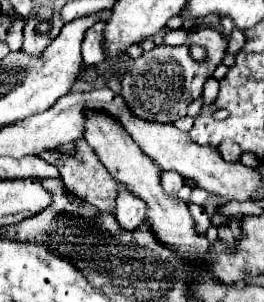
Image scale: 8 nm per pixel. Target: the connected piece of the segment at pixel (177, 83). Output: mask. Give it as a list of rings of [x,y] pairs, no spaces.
[[[200,27],[200,29],[188,31],[188,41],[194,41],[206,47],[208,59],[204,63],[196,63],[190,57],[188,43],[180,47],[156,45],[152,51],[144,51],[138,59],[126,61],[120,95],[132,115],[142,117],[144,121],[152,121],[152,123],[174,123],[186,117],[188,105],[200,97],[206,79],[212,77],[214,69],[222,63],[228,49],[226,37],[216,27]]]

